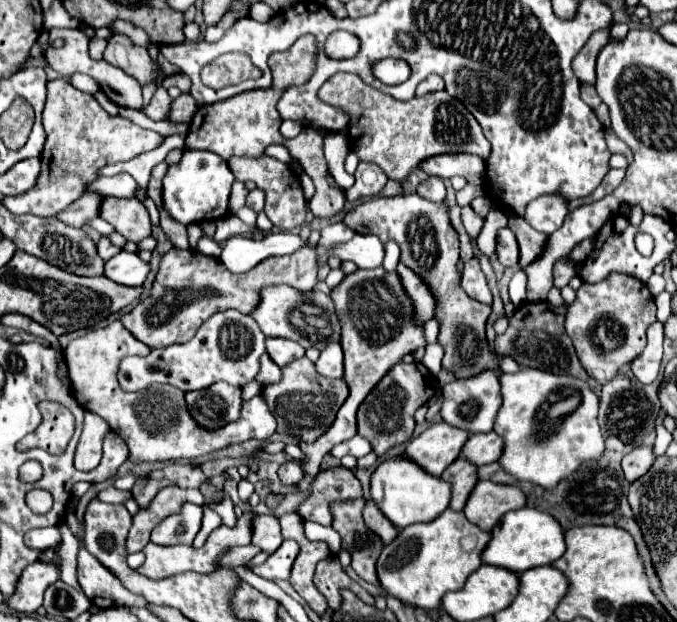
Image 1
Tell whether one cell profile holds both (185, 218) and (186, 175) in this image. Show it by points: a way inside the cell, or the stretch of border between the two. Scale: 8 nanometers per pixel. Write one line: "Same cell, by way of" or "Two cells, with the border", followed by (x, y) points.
Same cell, by way of (186, 216)

